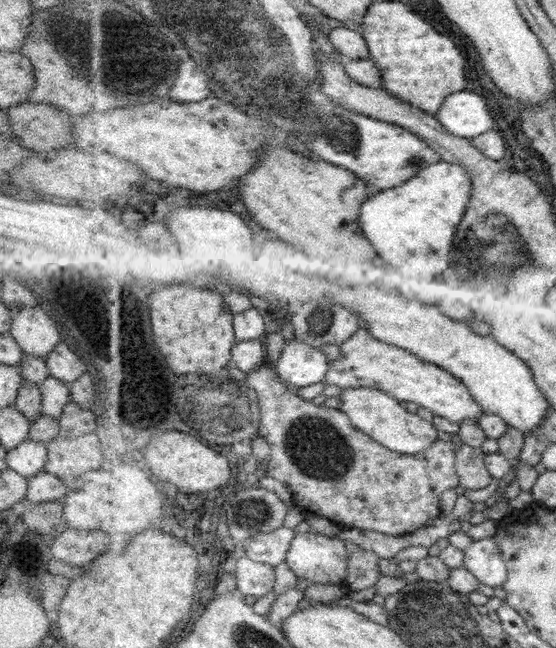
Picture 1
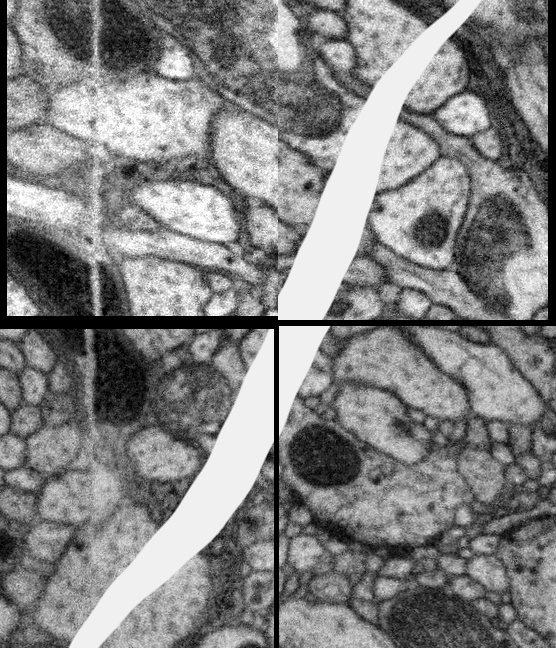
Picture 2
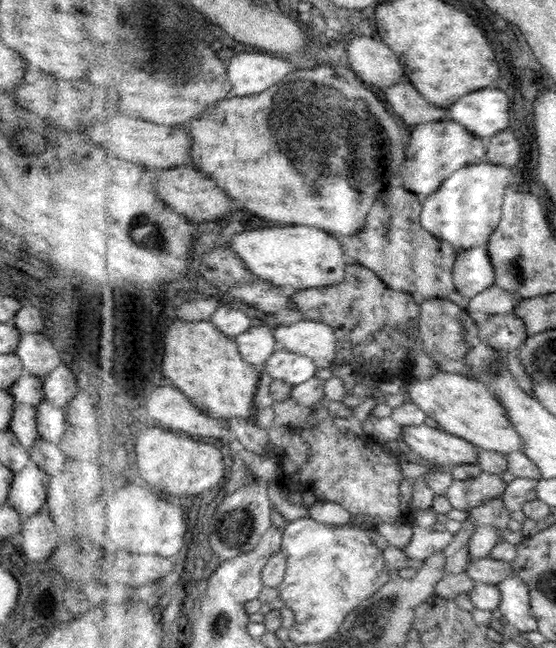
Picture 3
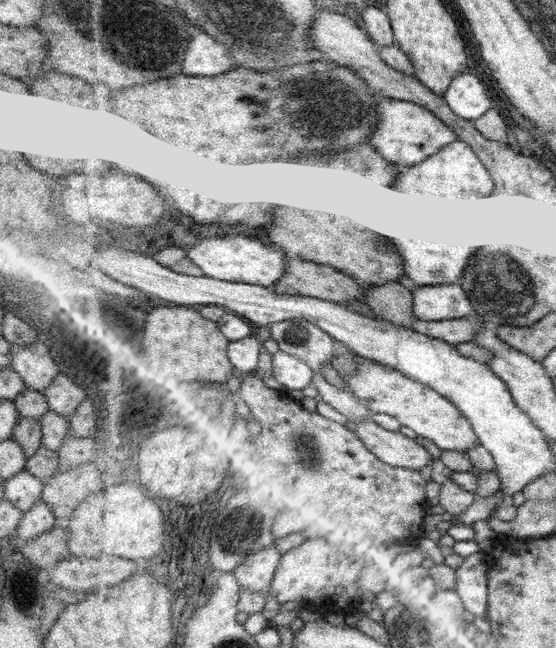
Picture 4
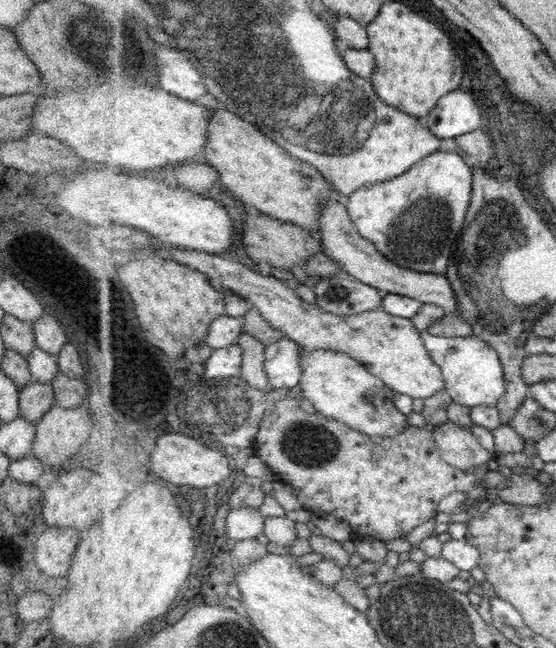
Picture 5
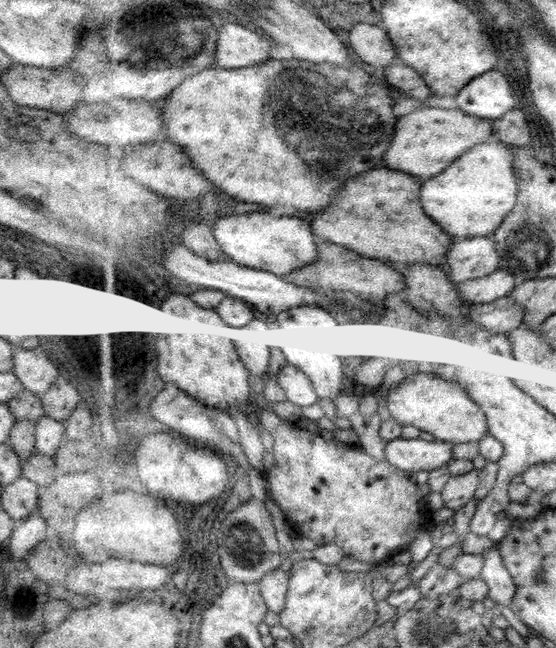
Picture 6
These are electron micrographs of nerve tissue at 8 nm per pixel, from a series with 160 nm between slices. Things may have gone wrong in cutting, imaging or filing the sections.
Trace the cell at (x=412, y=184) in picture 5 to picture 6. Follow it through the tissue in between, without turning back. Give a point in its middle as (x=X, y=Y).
(x=474, y=198)

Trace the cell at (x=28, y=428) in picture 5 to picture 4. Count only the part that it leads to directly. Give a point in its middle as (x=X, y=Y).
(x=23, y=491)

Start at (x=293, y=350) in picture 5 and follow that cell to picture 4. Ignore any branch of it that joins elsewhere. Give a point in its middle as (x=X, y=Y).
(x=291, y=373)

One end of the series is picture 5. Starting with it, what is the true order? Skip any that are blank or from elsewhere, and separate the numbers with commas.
5, 2, 1, 4, 6, 3

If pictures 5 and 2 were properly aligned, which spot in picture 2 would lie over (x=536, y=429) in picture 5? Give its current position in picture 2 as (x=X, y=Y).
(x=550, y=437)

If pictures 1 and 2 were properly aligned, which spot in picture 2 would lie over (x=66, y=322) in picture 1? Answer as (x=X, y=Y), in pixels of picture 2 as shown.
(x=49, y=304)

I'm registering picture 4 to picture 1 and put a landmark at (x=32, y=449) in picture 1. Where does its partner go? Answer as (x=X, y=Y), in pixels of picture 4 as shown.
(x=28, y=470)

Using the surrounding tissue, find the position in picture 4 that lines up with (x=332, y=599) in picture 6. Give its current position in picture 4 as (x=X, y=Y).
(x=333, y=573)

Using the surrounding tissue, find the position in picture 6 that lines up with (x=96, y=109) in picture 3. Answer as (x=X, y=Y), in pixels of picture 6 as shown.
(x=98, y=100)

